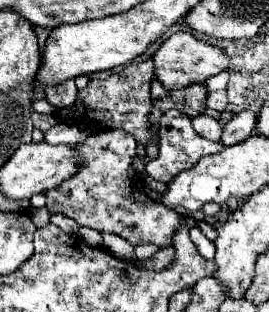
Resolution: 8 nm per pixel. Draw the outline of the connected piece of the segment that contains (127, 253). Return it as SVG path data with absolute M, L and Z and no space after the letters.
M103 233L103 247L113 253L115 257L133 261L135 259L135 247L131 243L127 243L123 237L115 237L113 233Z

